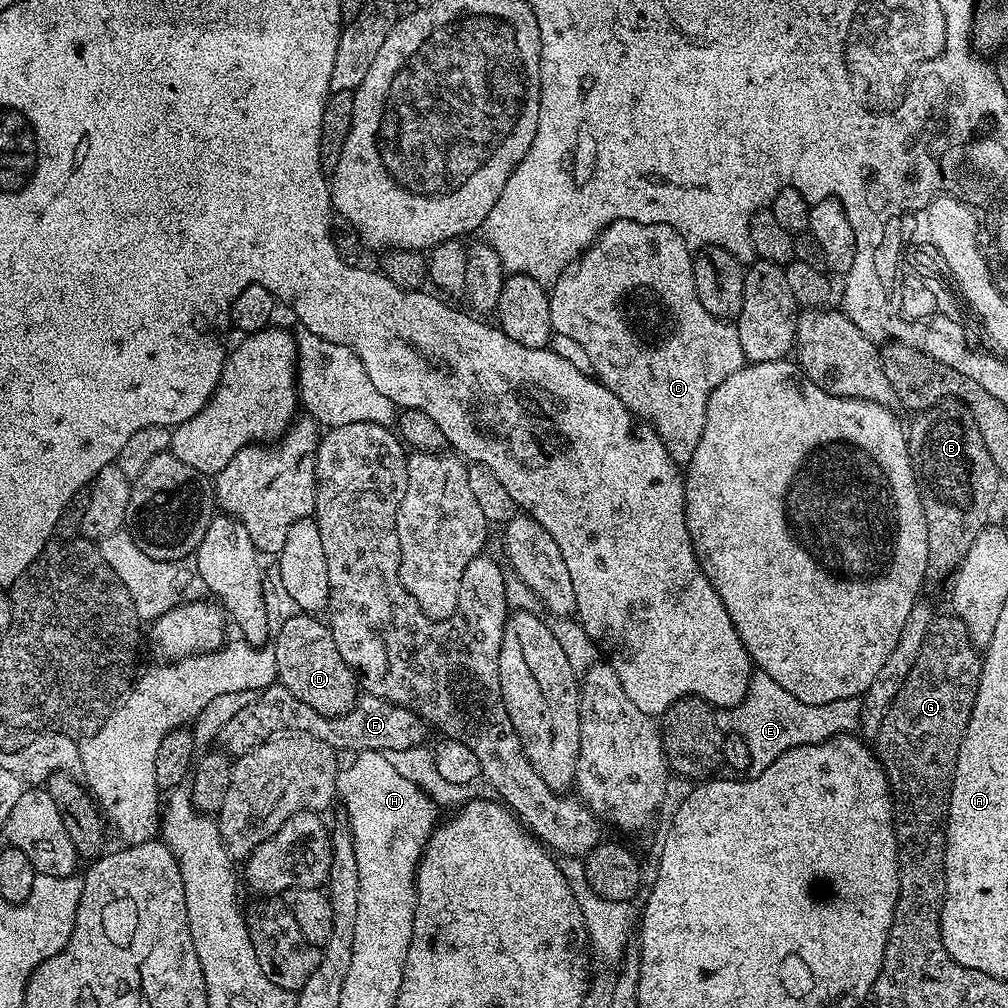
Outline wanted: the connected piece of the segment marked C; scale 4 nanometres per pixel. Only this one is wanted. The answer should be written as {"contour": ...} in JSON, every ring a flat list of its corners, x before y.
{"contour":[[616,220,592,241,591,246,580,253,580,259,575,264,560,273,559,278,551,285,548,297,552,331,567,334,568,337,574,338,574,342,584,347,587,356,590,357,595,379,607,386,628,407,637,421,643,422,658,434,658,438,666,446,666,454,670,454,672,461,681,466,687,466,690,458,694,458,694,450,698,450,702,430,706,430,706,406,710,402,710,394,715,388,722,386,722,382,726,382,726,378,730,378,734,370,744,367,746,363,742,354,742,342,738,342,735,323,719,320,714,314,710,314,710,310,706,310,706,306,702,306,702,302,698,302,698,290,694,290,693,255,689,241,683,240,678,230,674,230,669,224,643,224,637,220]]}

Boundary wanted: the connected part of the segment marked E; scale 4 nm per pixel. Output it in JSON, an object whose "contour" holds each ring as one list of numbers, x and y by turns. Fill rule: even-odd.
{"contour":[[756,670,750,678,750,686,744,701,733,708,719,709,716,712,716,718,718,728,725,736,737,736,742,738,742,742,746,742,746,746,750,746,750,758,752,759,750,772,752,776,757,776,762,774,762,770,766,770,766,766,770,766,770,762,774,762,782,754,786,754,786,750,794,746,821,744,835,736,855,733,859,729,862,714,860,702,860,696,851,696,850,698,838,698,838,702,807,704,794,698,790,690,782,690,782,686,772,681,768,674],[766,696,768,700,764,700],[770,700,782,700,782,704,784,700,792,700,786,704,798,703,798,706,788,706,788,708,800,708,800,710,788,710,786,714,786,710,778,710,786,706,778,706,776,702,770,702],[824,720,828,724,818,724]]}

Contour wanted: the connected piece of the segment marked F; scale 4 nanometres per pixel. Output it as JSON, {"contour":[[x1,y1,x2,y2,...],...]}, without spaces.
{"contour":[[277,682,263,689,256,695,254,702,250,702,250,706,242,706,242,710,238,710,238,714,234,714,234,718,230,718,226,726,222,726,218,744,229,757,235,758,245,756,273,736,290,732,304,732,308,736,318,738,318,742,326,742,326,746,336,749,337,753,355,754,419,748,425,743,424,739,427,738,428,732,430,733,430,728,417,712,367,694,361,695,356,705,346,714,318,714,318,710,306,706,302,698,294,698,290,690,286,690]]}

